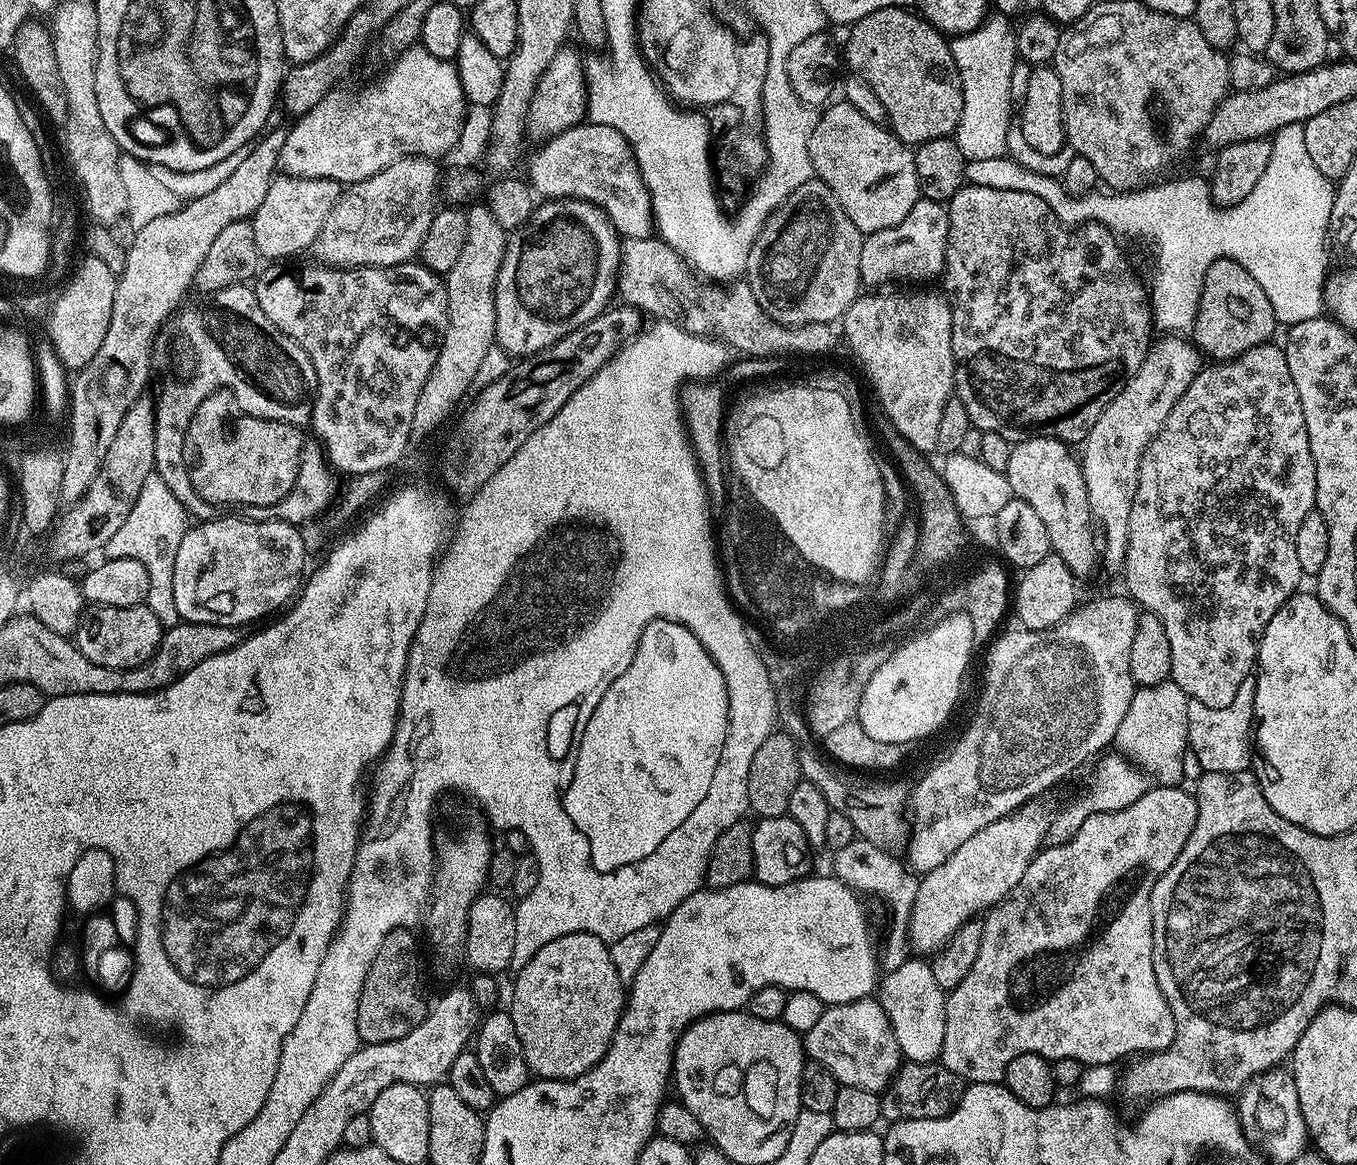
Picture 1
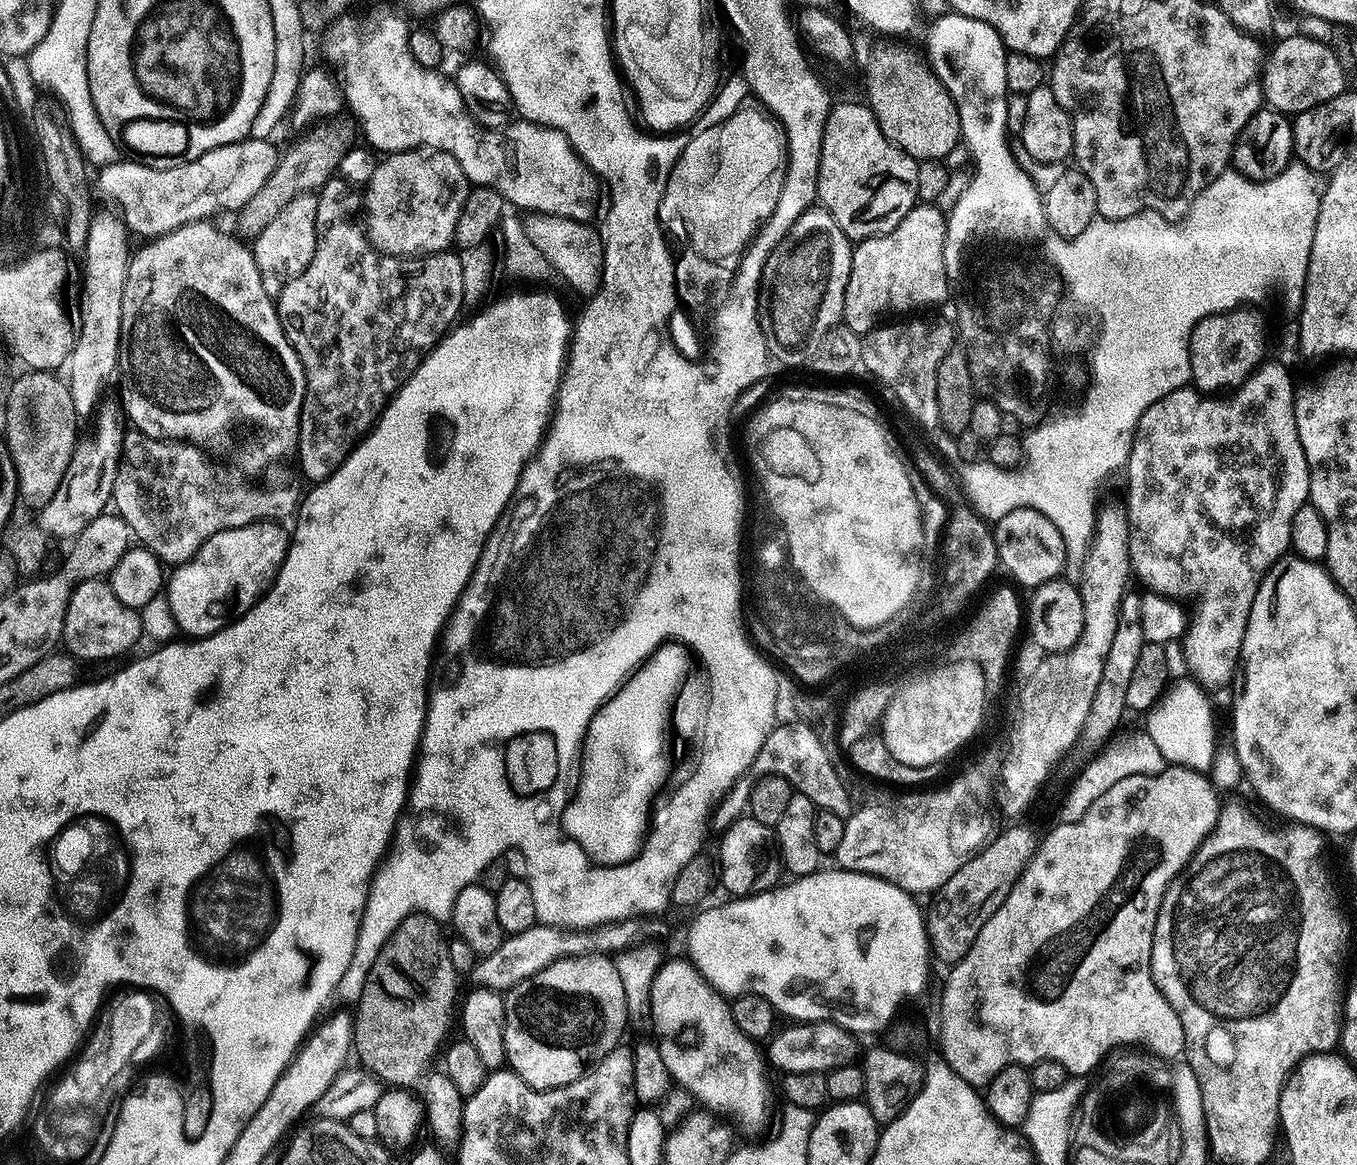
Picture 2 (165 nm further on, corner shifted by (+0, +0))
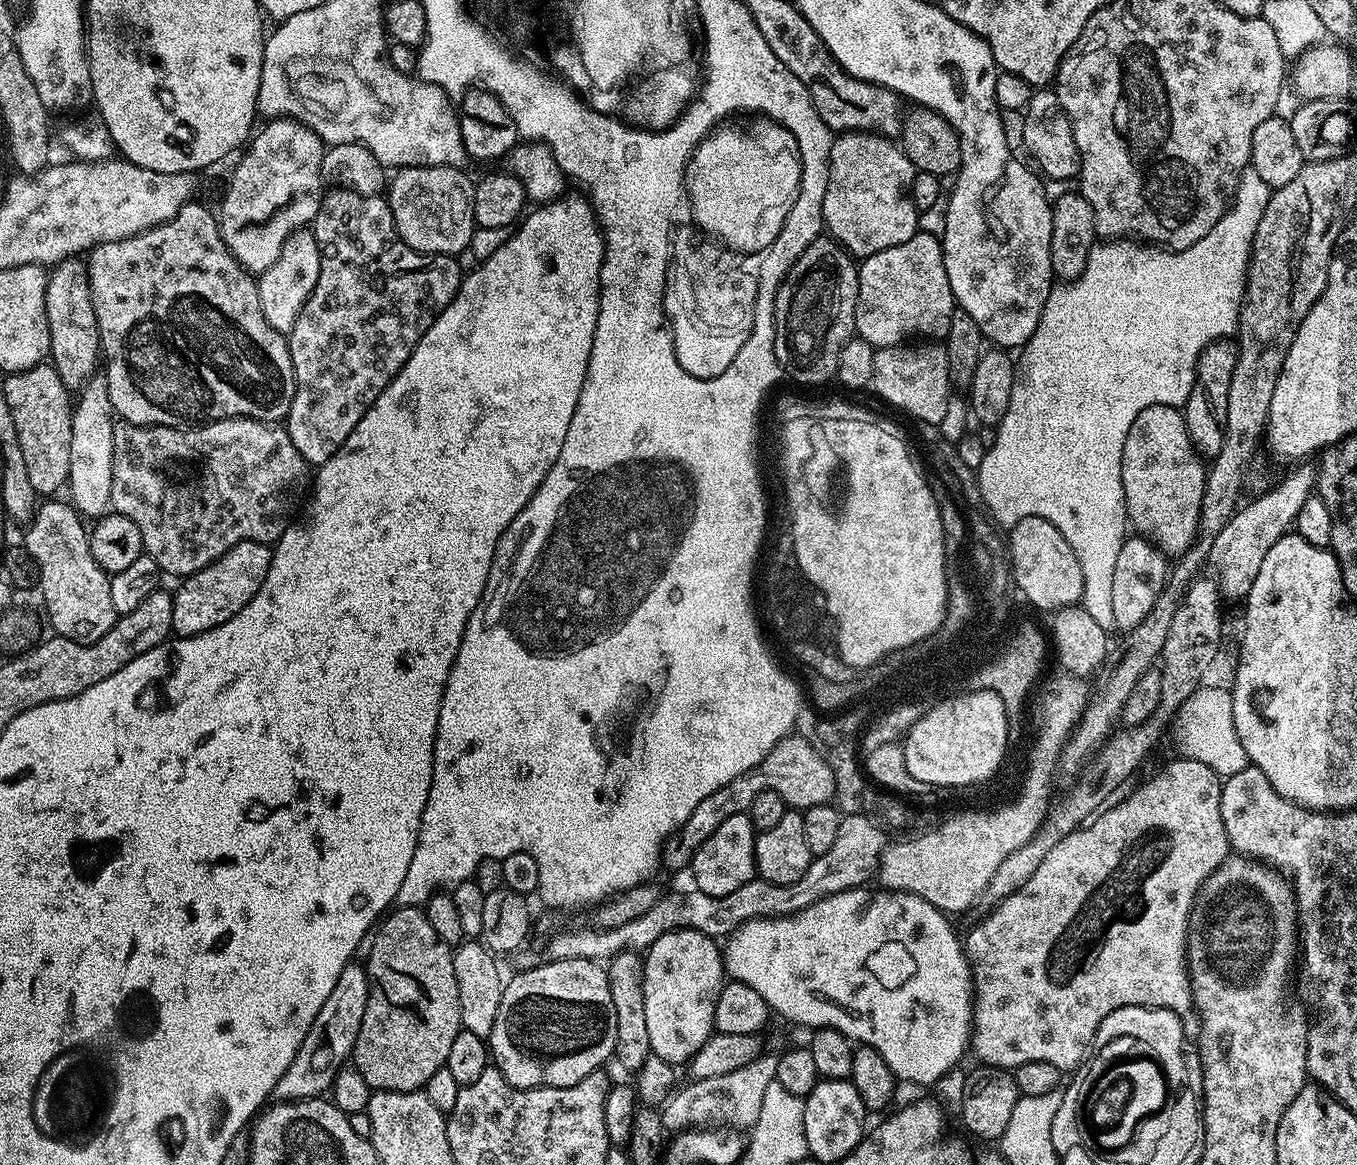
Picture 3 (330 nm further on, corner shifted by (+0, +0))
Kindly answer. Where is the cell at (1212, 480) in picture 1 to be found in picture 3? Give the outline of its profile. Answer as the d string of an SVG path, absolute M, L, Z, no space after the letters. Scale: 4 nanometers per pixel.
M1165 404L1146 406L1134 418L1122 450L1122 490L1129 525L1169 557L1179 556L1200 531L1205 479L1206 464L1190 442L1183 411Z

